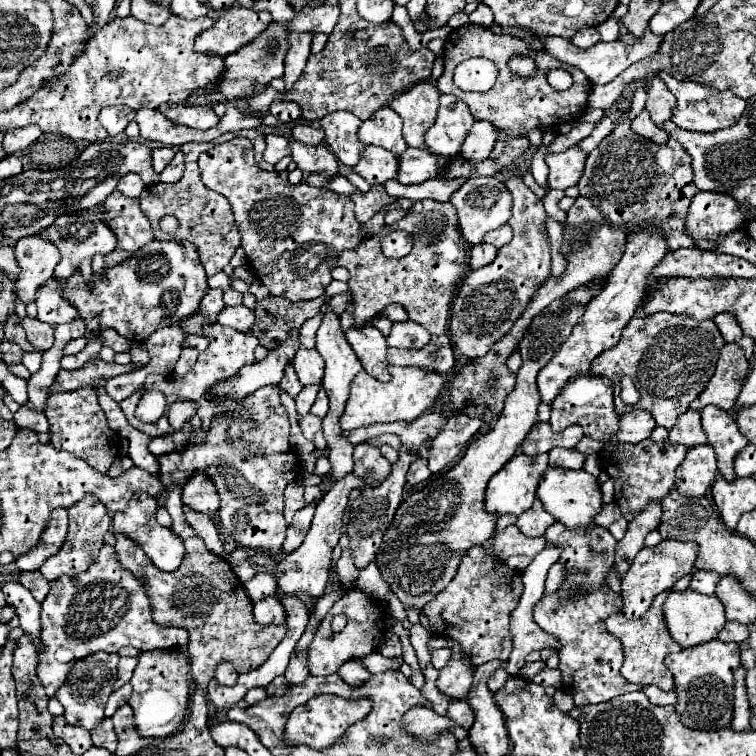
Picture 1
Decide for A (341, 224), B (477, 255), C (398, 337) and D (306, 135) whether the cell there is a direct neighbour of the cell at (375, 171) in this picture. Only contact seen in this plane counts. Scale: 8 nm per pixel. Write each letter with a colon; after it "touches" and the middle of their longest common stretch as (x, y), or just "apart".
A: apart
B: apart
C: apart
D: apart

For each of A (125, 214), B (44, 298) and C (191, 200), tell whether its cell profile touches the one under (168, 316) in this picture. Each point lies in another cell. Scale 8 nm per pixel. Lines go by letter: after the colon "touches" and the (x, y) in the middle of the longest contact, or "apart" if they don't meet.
A: touches (122, 261)
B: touches (69, 300)
C: touches (193, 245)

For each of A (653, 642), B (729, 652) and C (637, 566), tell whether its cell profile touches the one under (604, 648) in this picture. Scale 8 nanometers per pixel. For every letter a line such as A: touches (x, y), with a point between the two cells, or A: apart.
A: touches (623, 657)
B: touches (676, 696)
C: touches (622, 602)

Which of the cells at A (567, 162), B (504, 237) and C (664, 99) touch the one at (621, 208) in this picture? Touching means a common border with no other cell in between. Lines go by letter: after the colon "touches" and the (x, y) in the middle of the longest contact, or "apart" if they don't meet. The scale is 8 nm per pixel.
A: touches (583, 170)
B: apart
C: touches (646, 94)

